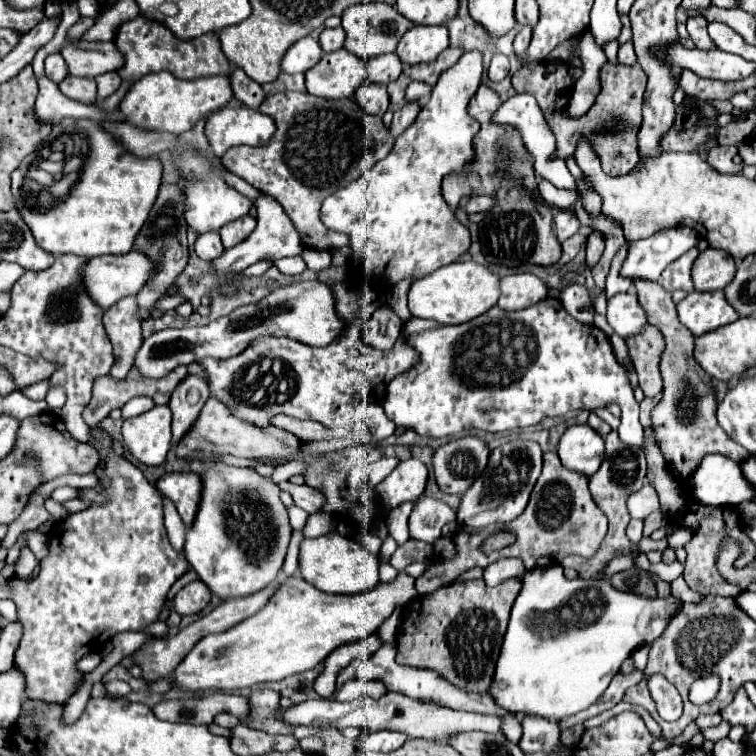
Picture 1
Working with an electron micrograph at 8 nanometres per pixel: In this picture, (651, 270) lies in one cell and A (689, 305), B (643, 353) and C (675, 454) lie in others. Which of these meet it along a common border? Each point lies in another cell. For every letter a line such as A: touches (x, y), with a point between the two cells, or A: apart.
A: apart
B: apart
C: touches (645, 279)

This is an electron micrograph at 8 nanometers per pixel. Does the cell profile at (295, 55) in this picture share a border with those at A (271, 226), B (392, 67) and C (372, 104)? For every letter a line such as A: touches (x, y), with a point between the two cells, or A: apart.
A: apart
B: apart
C: apart

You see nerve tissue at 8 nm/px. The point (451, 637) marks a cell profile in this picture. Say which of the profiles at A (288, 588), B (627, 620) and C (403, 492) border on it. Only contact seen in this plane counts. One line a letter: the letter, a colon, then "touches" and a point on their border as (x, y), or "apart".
A: touches (410, 601)
B: touches (504, 635)
C: apart

